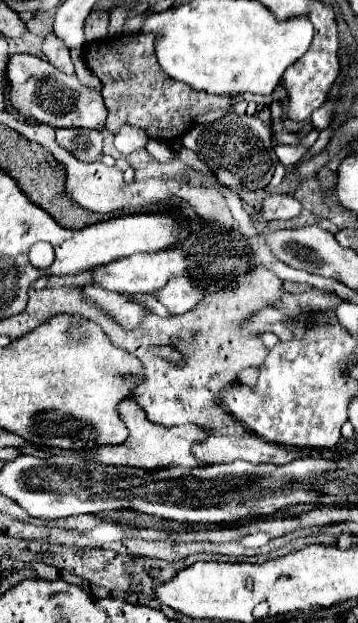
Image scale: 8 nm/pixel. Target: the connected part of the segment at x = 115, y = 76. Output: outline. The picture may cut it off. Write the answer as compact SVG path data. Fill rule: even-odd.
M133 34L127 40L127 44L121 44L119 40L115 48L113 44L107 44L107 40L85 44L83 48L87 66L103 84L103 100L109 110L107 128L113 134L121 124L131 124L145 130L151 138L169 142L175 140L175 136L185 134L193 126L195 116L229 104L227 96L209 96L207 92L197 92L169 80L169 76L157 68L157 60L153 60L153 40L143 38L141 34Z

